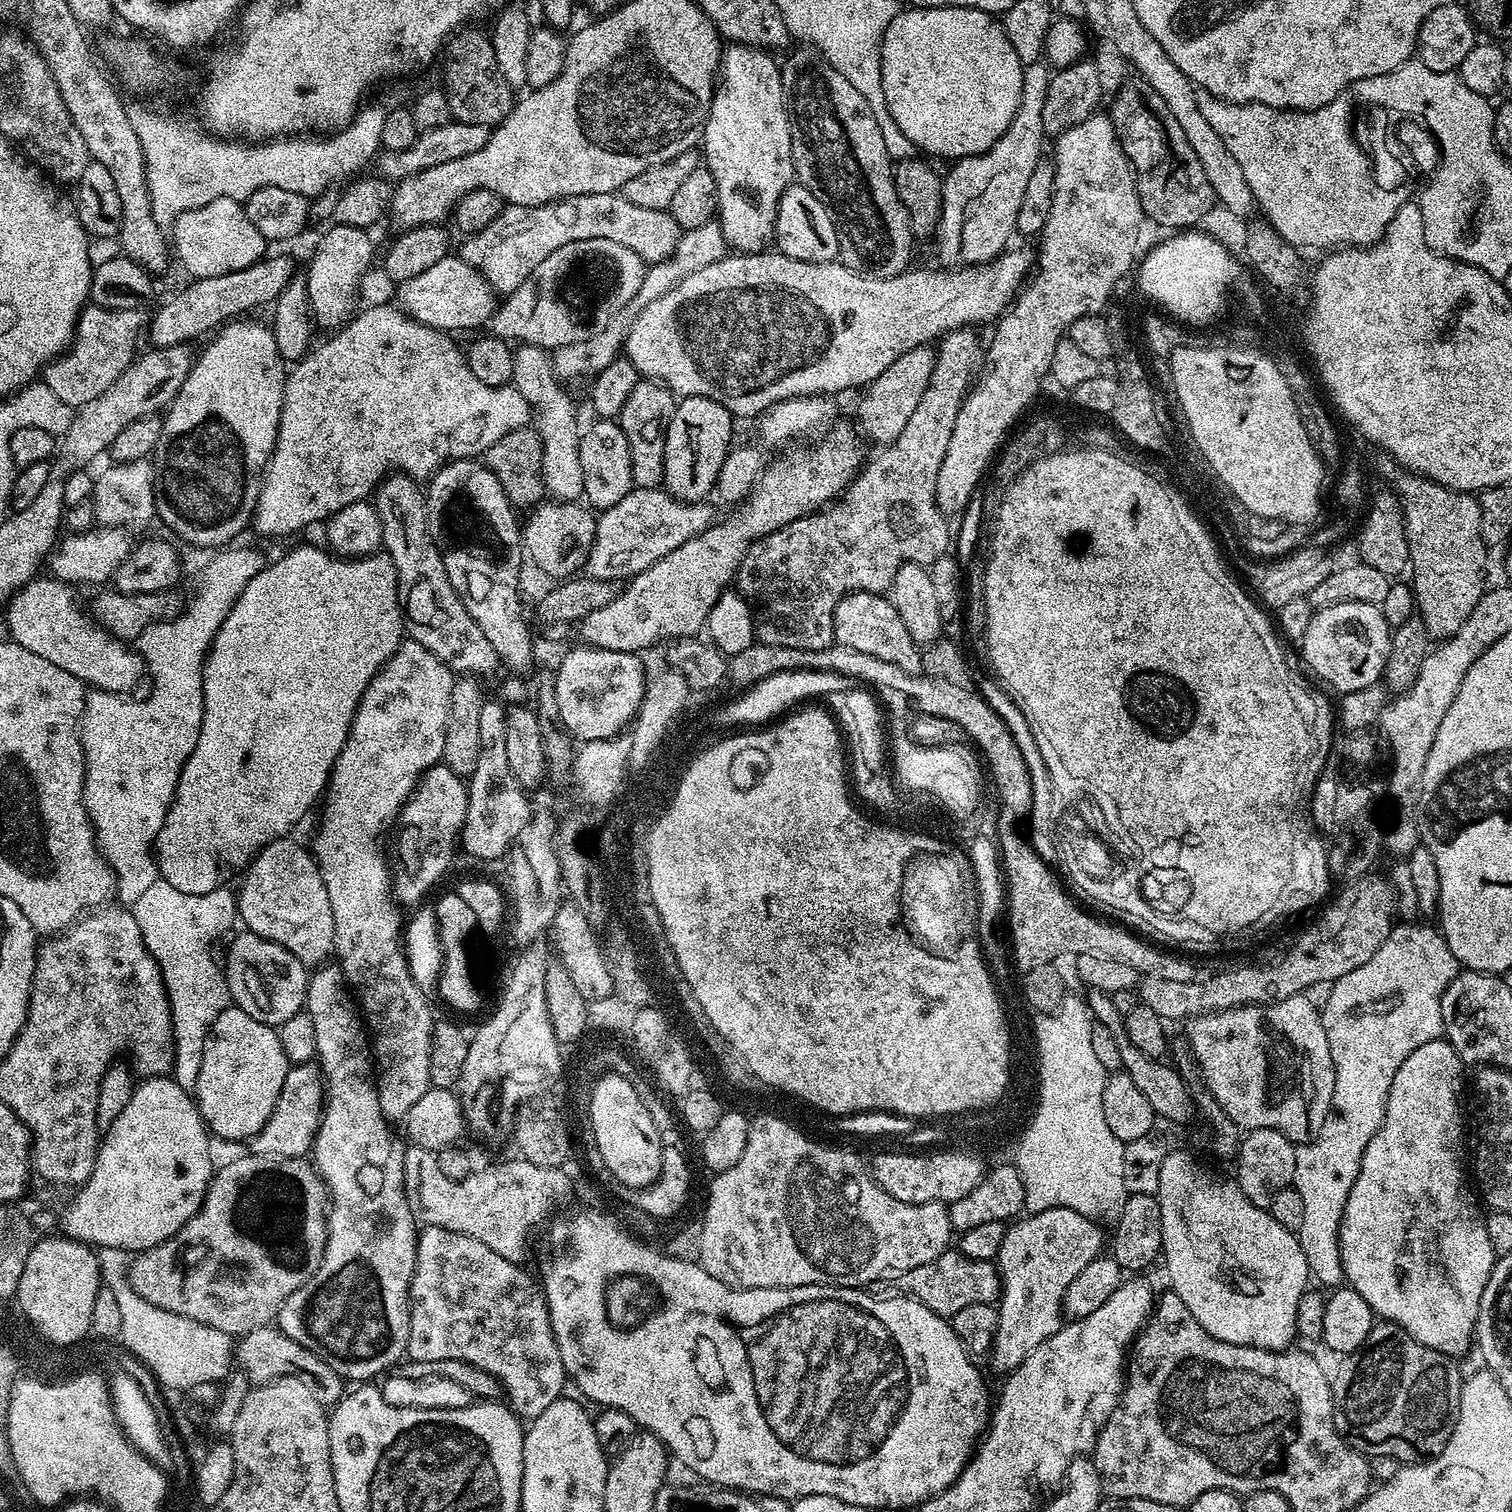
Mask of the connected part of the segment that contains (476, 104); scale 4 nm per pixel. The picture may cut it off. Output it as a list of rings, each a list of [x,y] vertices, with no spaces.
[[[465,26],[452,33],[451,36],[447,37],[446,47],[442,52],[442,60],[444,56],[444,81],[442,81],[442,87],[446,98],[450,102],[450,110],[452,111],[453,121],[462,123],[462,124],[487,124],[489,126],[495,126],[500,123],[501,120],[505,120],[510,113],[512,113],[512,106],[514,103],[514,94],[513,89],[508,86],[506,80],[504,80],[502,73],[498,70],[498,63],[495,57],[494,46],[492,45],[491,35],[487,31],[479,32],[478,29],[472,28],[476,26]]]

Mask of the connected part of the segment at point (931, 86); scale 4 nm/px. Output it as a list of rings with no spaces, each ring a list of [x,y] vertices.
[[[908,6],[896,15],[894,22],[890,22],[884,41],[880,43],[880,69],[882,70],[882,90],[886,94],[886,106],[898,130],[902,130],[902,134],[906,134],[906,138],[910,138],[910,142],[914,142],[921,153],[929,152],[932,156],[959,158],[988,152],[990,146],[994,146],[994,142],[998,142],[998,138],[1006,134],[1022,98],[1025,65],[1021,64],[1018,54],[1014,54],[1014,46],[1010,46],[1010,38],[1006,38],[1003,23],[993,13],[973,8],[913,8]]]

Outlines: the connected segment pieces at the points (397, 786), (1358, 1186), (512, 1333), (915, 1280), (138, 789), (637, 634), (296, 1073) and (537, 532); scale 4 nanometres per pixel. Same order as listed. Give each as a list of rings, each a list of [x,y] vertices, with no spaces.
[[[411,638],[401,643],[394,655],[372,677],[370,686],[366,686],[360,704],[356,707],[352,724],[348,728],[348,737],[334,762],[328,787],[322,796],[324,817],[320,820],[316,841],[310,844],[310,851],[322,874],[334,913],[333,951],[369,1030],[379,1106],[390,1122],[403,1121],[410,1106],[414,1106],[425,1090],[431,1087],[429,1046],[434,1015],[427,1002],[427,995],[414,983],[409,972],[402,947],[402,920],[400,924],[397,905],[390,903],[392,875],[380,854],[379,840],[384,827],[399,817],[421,776],[444,759],[450,694],[456,681],[452,669],[447,668],[437,656],[430,654],[426,646]]]
[[[1447,1039],[1431,1040],[1426,1046],[1418,1046],[1402,1066],[1398,1066],[1398,1074],[1387,1084],[1388,1097],[1384,1120],[1380,1128],[1370,1138],[1366,1150],[1360,1159],[1358,1178],[1354,1178],[1354,1186],[1346,1198],[1344,1217],[1340,1220],[1340,1257],[1344,1267],[1344,1280],[1372,1307],[1373,1313],[1385,1321],[1404,1328],[1422,1346],[1430,1346],[1434,1350],[1444,1352],[1450,1357],[1460,1358],[1460,1355],[1471,1345],[1476,1330],[1476,1319],[1482,1302],[1482,1290],[1492,1273],[1492,1266],[1498,1257],[1490,1246],[1490,1238],[1486,1238],[1486,1226],[1482,1212],[1472,1205],[1472,1196],[1468,1193],[1468,1184],[1464,1181],[1464,1120],[1460,1117],[1460,1087],[1464,1080],[1460,1075],[1466,1071],[1460,1055],[1452,1048]]]
[[[421,1227],[416,1237],[414,1274],[408,1286],[406,1356],[417,1364],[457,1360],[489,1372],[499,1387],[508,1391],[507,1403],[512,1411],[521,1418],[531,1418],[542,1414],[550,1402],[561,1399],[566,1373],[541,1285],[537,1281],[535,1284],[520,1267],[517,1261],[494,1254],[494,1250],[490,1250],[486,1242],[478,1242],[478,1238],[445,1228]]]
[[[945,1250],[934,1262],[926,1262],[922,1266],[914,1266],[914,1270],[906,1270],[895,1277],[895,1291],[907,1296],[934,1310],[934,1314],[951,1318],[963,1310],[965,1306],[975,1304],[996,1304],[1000,1298],[1002,1276],[997,1265],[990,1260],[971,1260],[959,1250]]]
[[[225,547],[213,555],[216,557],[201,570],[200,577],[196,580],[196,589],[192,592],[192,601],[189,604],[187,601],[183,605],[182,610],[178,611],[175,616],[164,620],[157,620],[155,624],[146,626],[146,630],[142,630],[142,634],[135,640],[135,647],[144,658],[147,675],[149,677],[152,675],[152,693],[145,700],[128,700],[132,698],[119,692],[102,692],[99,690],[89,691],[84,698],[84,712],[80,716],[80,745],[84,747],[84,805],[88,811],[89,818],[92,819],[92,829],[96,832],[96,843],[99,844],[101,852],[104,853],[104,856],[108,860],[108,865],[112,868],[112,873],[116,876],[115,899],[124,906],[136,904],[138,898],[142,898],[145,890],[149,886],[154,886],[154,882],[158,879],[158,869],[154,855],[156,836],[160,833],[162,826],[166,822],[166,814],[172,805],[172,796],[176,793],[178,778],[182,774],[182,770],[186,766],[186,762],[198,742],[198,734],[202,730],[202,714],[204,713],[204,657],[208,647],[218,634],[218,630],[222,626],[226,614],[230,614],[234,602],[240,597],[242,590],[250,582],[250,578],[257,576],[266,563],[266,557],[258,549],[236,547]]]
[[[836,422],[831,425],[823,433],[822,438],[824,441],[821,442],[817,448],[812,448],[809,452],[792,452],[789,456],[784,456],[781,460],[776,460],[772,465],[765,467],[760,473],[760,479],[755,488],[748,493],[747,500],[743,501],[739,505],[738,511],[740,513],[737,516],[732,516],[729,520],[724,520],[721,522],[713,522],[709,528],[704,532],[699,532],[694,538],[690,538],[686,542],[682,542],[682,546],[678,546],[678,550],[670,550],[670,554],[666,554],[666,558],[662,558],[658,562],[654,562],[654,566],[650,566],[645,572],[640,572],[638,575],[631,577],[627,581],[626,587],[628,589],[621,591],[615,596],[606,606],[602,606],[602,610],[594,610],[590,614],[586,614],[584,620],[579,621],[578,629],[580,628],[580,636],[585,645],[601,648],[602,650],[610,650],[611,652],[634,652],[637,654],[643,653],[643,648],[648,648],[651,644],[656,644],[659,640],[664,640],[663,642],[675,642],[678,640],[683,640],[685,638],[692,638],[697,635],[696,632],[700,627],[707,625],[709,623],[712,611],[714,610],[714,602],[718,602],[720,593],[725,591],[735,581],[736,571],[739,570],[740,564],[744,561],[744,555],[748,552],[748,548],[755,540],[759,540],[765,536],[769,536],[771,532],[777,532],[779,528],[784,527],[785,524],[799,520],[801,516],[811,513],[813,510],[823,509],[825,506],[831,505],[833,501],[837,499],[847,489],[848,485],[856,479],[861,467],[862,459],[860,460],[860,448],[856,445],[857,433],[854,431],[852,433],[852,428],[848,424],[840,424],[841,422]]]
[[[316,1062],[293,1064],[282,1082],[274,1110],[258,1135],[250,1141],[254,1156],[281,1156],[282,1158],[307,1157],[316,1141],[320,1118],[326,1101],[326,1083]]]
[[[541,502],[527,516],[528,521],[522,524],[522,548],[527,559],[529,556],[546,575],[556,576],[552,578],[575,577],[587,565],[594,542],[597,517],[593,509],[580,502]]]

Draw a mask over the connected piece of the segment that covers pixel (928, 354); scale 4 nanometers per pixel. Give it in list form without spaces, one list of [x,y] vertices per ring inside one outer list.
[[[931,347],[915,348],[886,366],[886,370],[882,370],[882,374],[878,374],[878,378],[867,385],[863,393],[864,401],[860,404],[859,431],[864,431],[874,443],[880,444],[876,446],[892,444],[902,434],[902,430],[906,430],[906,422],[910,422],[918,402],[922,402],[926,386],[930,386],[930,374],[934,374],[935,361],[936,353]]]

